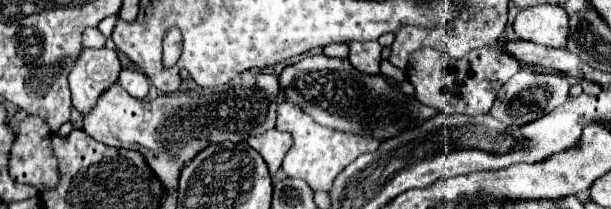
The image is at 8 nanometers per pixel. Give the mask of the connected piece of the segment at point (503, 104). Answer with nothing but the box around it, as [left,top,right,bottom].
[490,71,570,125]

